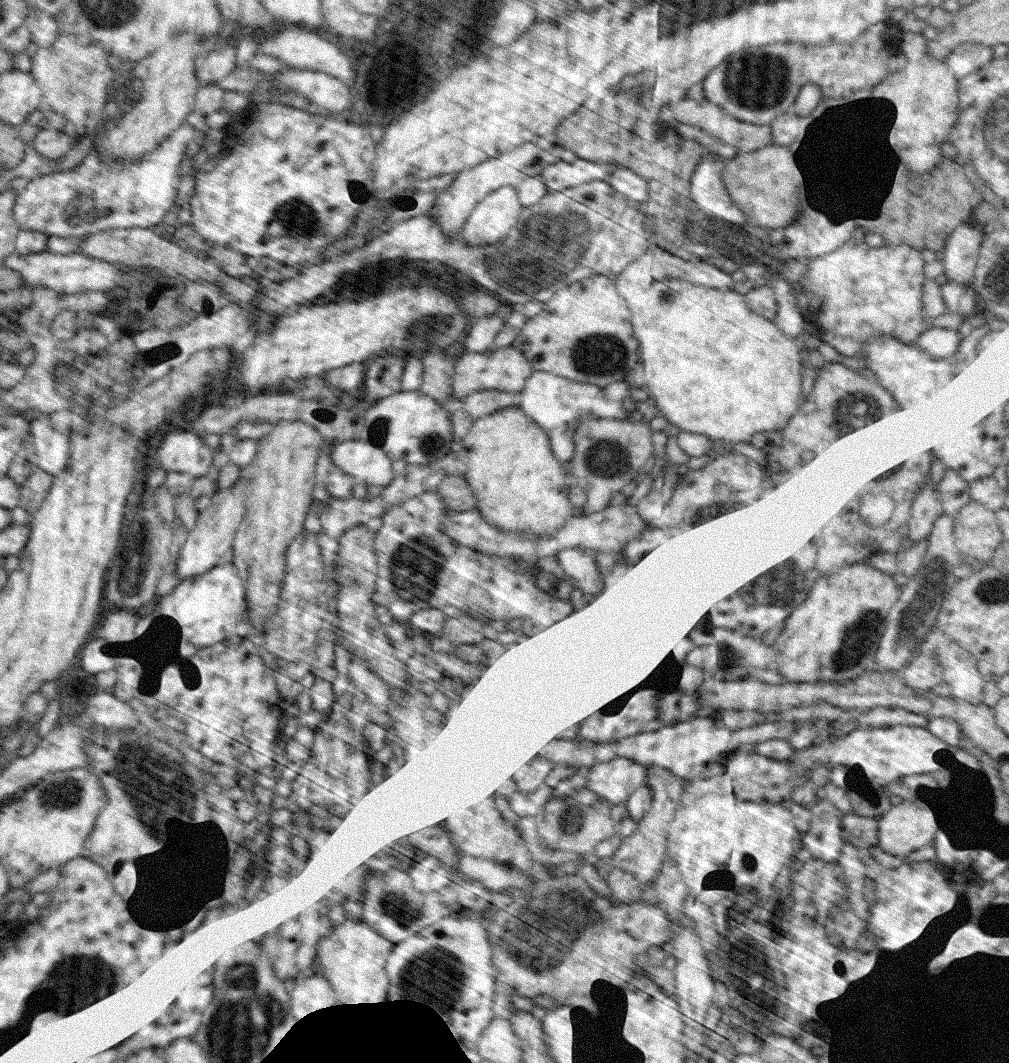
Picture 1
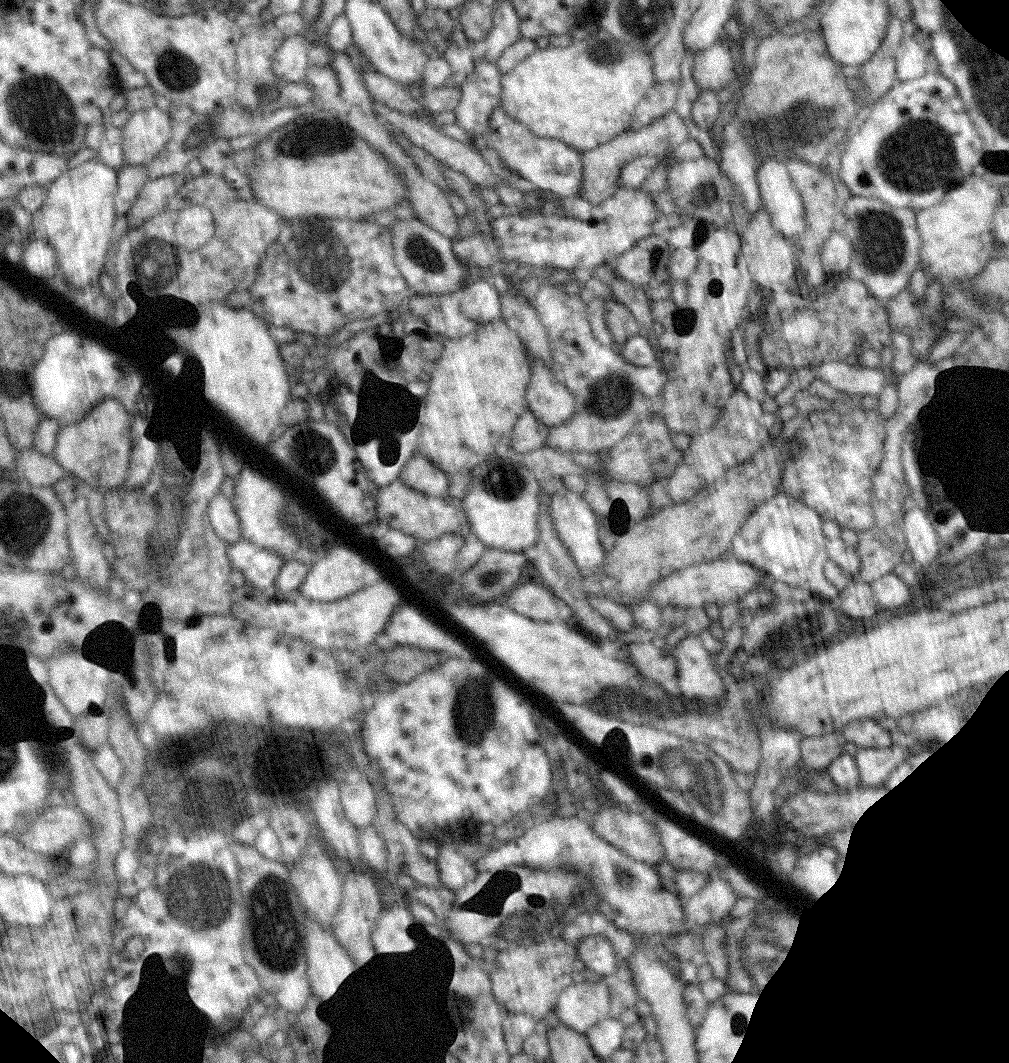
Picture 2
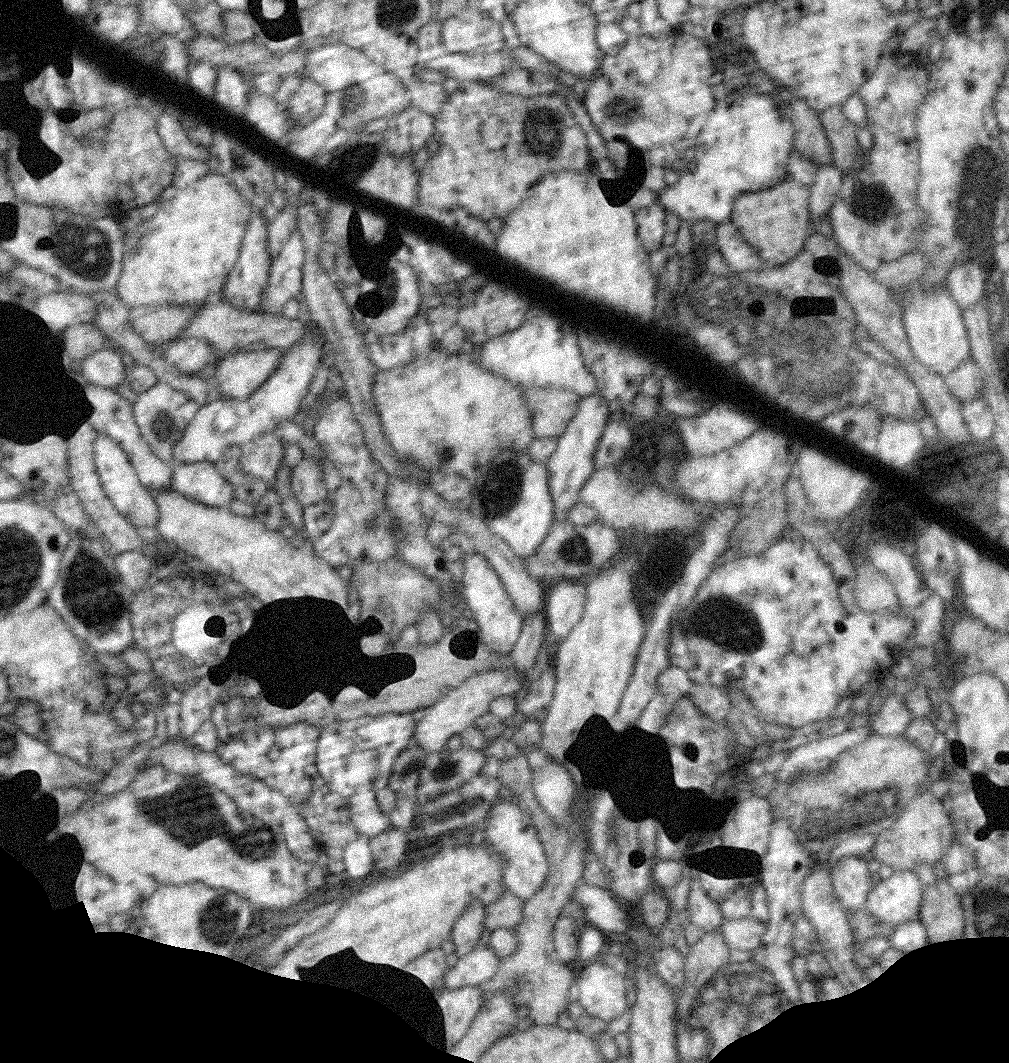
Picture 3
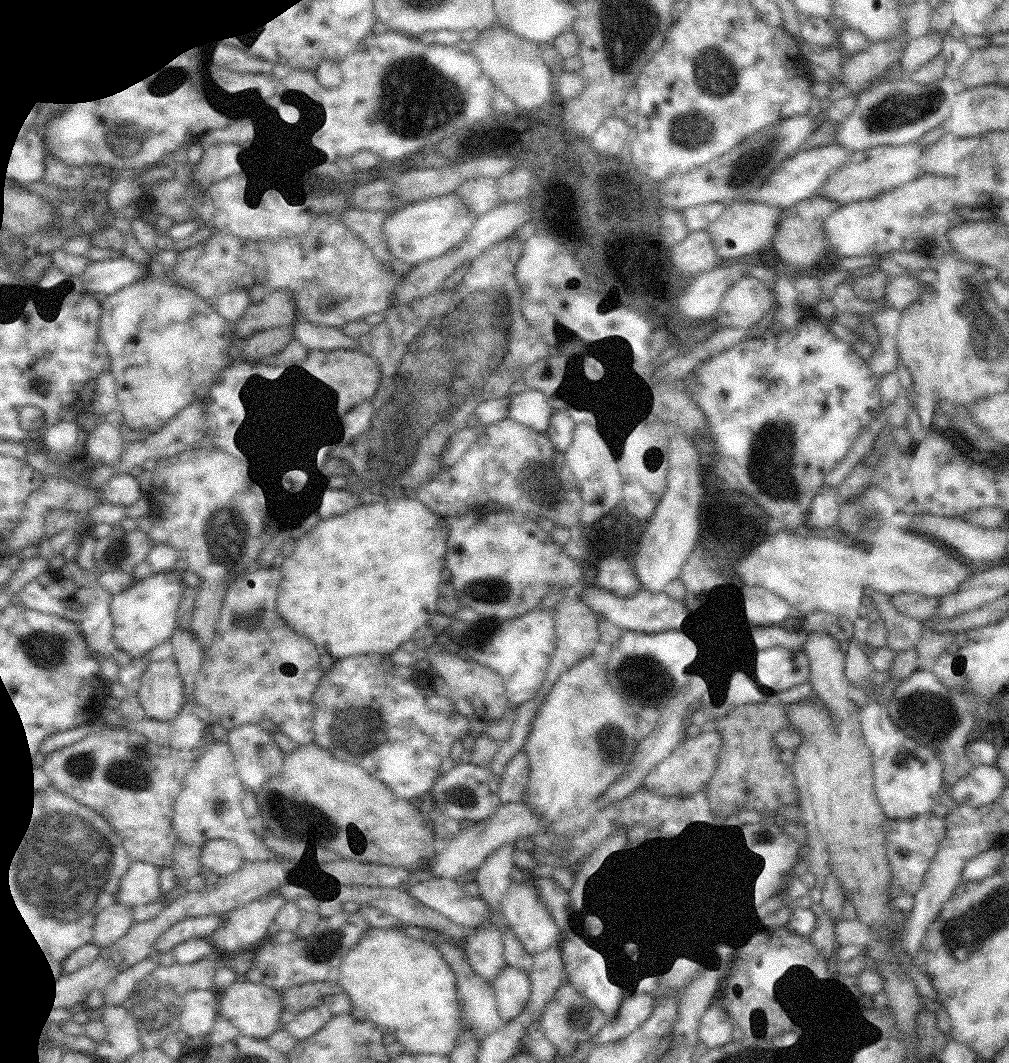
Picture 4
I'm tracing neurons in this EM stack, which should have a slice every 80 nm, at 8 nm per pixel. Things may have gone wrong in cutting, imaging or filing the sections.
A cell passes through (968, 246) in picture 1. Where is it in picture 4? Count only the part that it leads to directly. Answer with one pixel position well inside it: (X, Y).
(105, 445)

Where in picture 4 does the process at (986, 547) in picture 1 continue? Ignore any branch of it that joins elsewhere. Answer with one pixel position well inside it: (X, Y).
(160, 693)

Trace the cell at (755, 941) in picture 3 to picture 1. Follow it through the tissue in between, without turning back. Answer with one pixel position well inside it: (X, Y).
(2, 227)

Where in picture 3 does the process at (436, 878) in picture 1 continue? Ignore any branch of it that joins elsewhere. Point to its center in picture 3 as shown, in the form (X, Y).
(133, 569)

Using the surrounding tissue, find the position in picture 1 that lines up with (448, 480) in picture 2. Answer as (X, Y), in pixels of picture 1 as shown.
(477, 412)

